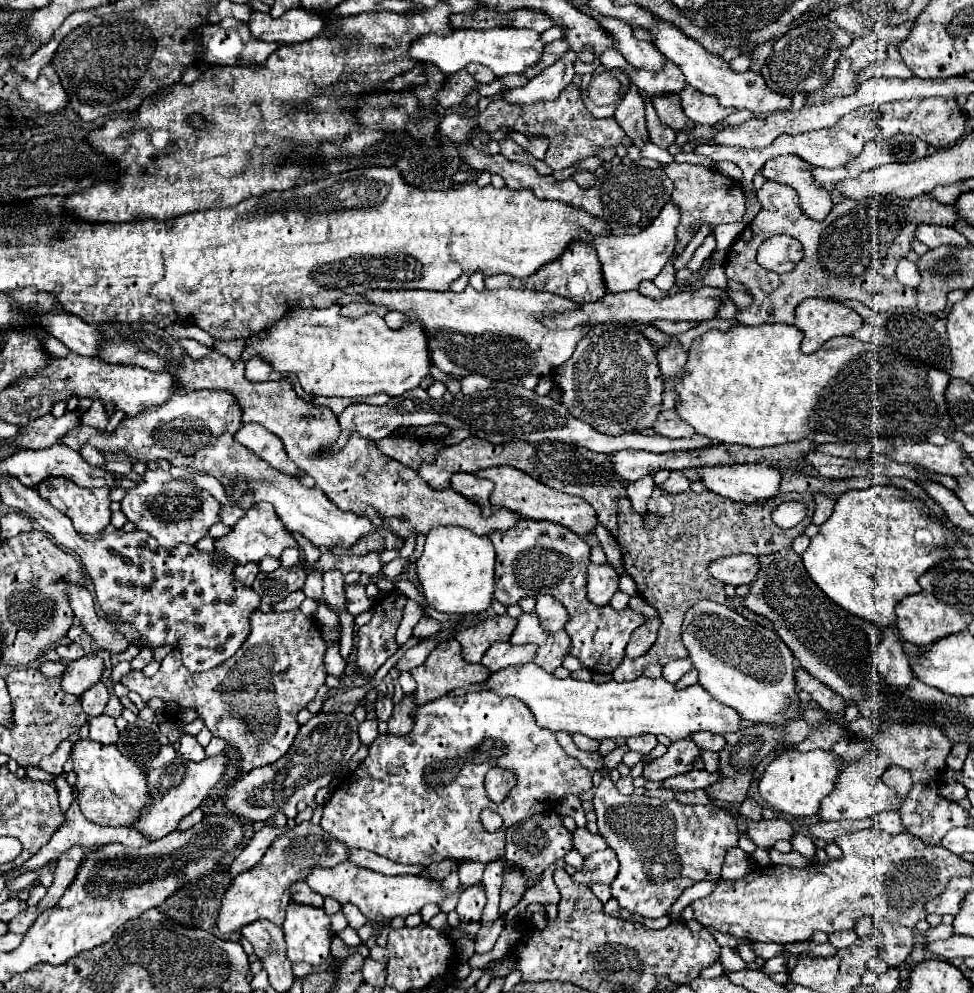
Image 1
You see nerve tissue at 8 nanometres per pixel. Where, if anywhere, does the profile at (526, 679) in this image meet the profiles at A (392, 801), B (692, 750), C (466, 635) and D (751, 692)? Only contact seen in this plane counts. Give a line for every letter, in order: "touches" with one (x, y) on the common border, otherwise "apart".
A: touches (525, 705)
B: touches (680, 738)
C: apart
D: touches (720, 701)

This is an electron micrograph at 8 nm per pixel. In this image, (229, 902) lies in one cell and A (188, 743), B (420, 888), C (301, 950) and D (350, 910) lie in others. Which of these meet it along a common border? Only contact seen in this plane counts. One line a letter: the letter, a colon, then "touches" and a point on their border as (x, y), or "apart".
A: apart
B: touches (324, 866)
C: touches (284, 913)
D: apart

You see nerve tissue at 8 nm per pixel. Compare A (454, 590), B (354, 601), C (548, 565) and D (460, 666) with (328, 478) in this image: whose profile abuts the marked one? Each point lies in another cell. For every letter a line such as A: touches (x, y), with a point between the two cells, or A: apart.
A: touches (460, 527)
B: apart
C: touches (506, 529)
D: apart

